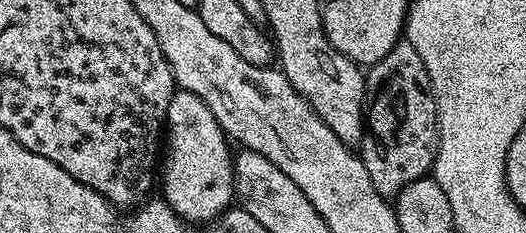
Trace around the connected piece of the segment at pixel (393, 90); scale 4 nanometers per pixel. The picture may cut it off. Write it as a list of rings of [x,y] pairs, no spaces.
[[[400,41],[381,61],[369,68],[366,90],[366,133],[360,144],[360,158],[364,169],[368,169],[368,177],[372,177],[372,185],[376,185],[376,193],[387,201],[394,201],[405,187],[412,185],[412,181],[431,174],[438,152],[438,114],[428,69],[424,69],[424,61],[420,61],[420,53],[416,53],[414,46],[409,41]]]

